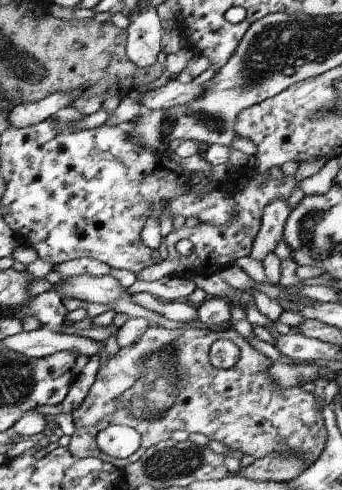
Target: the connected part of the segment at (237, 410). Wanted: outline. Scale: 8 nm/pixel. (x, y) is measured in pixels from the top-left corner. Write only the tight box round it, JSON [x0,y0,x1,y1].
[66,324,326,466]

